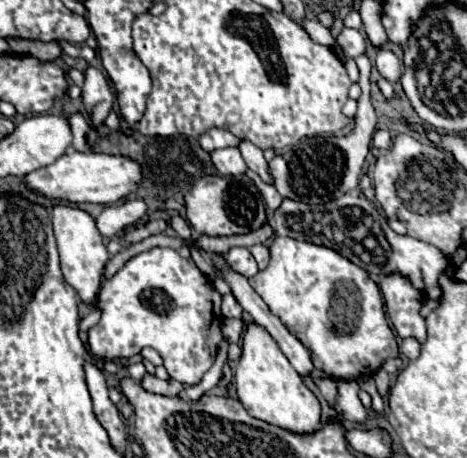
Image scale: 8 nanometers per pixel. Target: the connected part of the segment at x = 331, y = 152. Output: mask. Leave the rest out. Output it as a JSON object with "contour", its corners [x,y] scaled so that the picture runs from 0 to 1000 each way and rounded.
{"contour":[[[773,120],[760,129],[769,142],[769,186],[773,186],[773,212],[769,212],[769,264],[760,282],[739,299],[670,299],[653,303],[649,312],[610,325],[606,334],[593,334],[580,347],[580,378],[589,391],[589,413],[602,421],[602,430],[636,434],[645,443],[662,448],[687,448],[704,443],[713,434],[734,430],[743,417],[760,413],[769,404],[769,386],[777,373],[782,343],[794,325],[794,295],[803,286],[803,238],[794,229],[790,212],[790,164],[794,164],[794,133],[786,120]]]}

